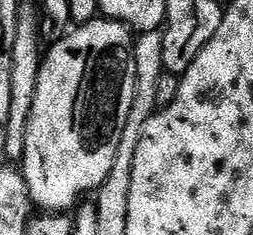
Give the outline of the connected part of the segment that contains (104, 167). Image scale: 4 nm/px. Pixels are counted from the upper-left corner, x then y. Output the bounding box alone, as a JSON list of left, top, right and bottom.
[21,16,135,214]

